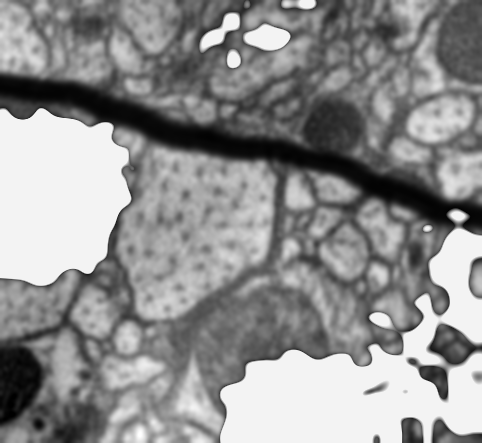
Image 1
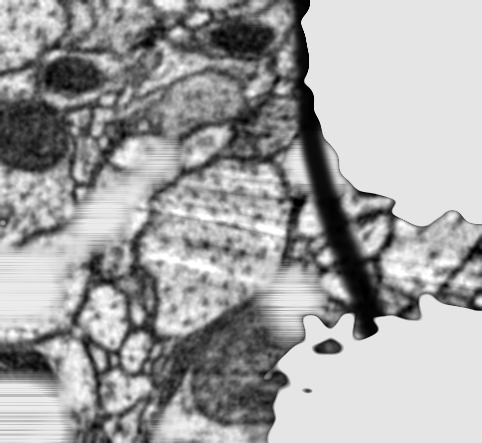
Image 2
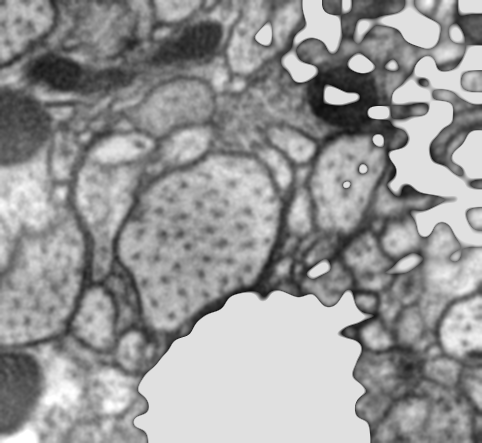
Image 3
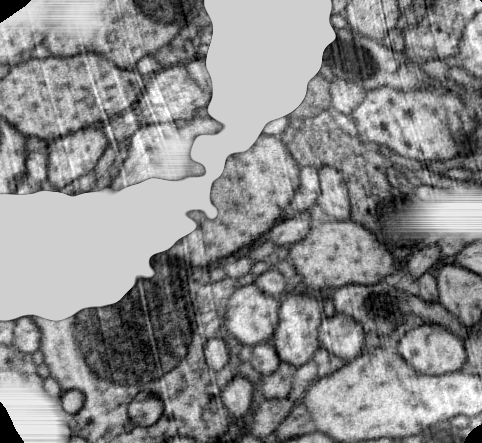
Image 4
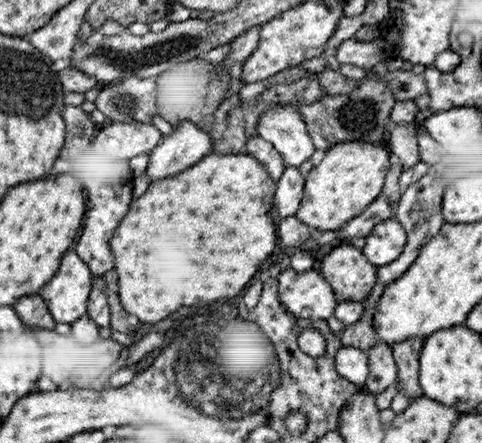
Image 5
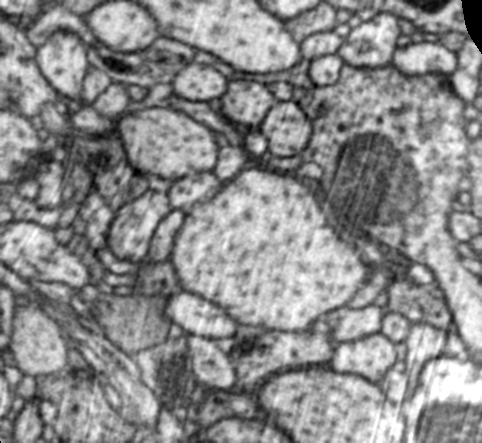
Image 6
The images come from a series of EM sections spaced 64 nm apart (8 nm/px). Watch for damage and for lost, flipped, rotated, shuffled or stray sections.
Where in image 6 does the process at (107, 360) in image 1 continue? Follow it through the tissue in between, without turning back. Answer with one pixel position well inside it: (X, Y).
(423, 342)

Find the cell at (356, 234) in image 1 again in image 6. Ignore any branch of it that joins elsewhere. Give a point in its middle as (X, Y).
(287, 128)

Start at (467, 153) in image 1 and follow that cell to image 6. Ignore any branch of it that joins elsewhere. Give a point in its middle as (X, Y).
(124, 25)

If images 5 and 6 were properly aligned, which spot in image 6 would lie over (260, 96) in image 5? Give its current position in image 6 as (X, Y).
(107, 261)

